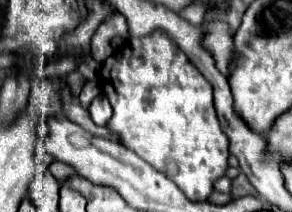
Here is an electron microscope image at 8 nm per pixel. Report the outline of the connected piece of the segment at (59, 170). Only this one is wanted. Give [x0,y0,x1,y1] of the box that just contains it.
[48,161,76,185]

